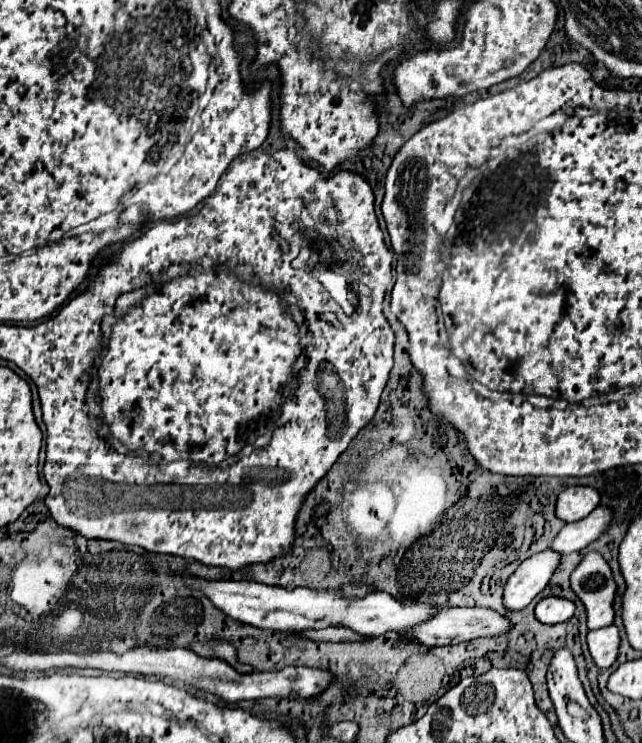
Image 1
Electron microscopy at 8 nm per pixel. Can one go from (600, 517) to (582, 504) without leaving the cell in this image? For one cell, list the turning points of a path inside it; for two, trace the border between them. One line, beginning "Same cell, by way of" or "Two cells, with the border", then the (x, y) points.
Two cells, with the border (566, 523), (577, 522), (577, 520), (583, 520), (583, 518), (586, 518), (593, 510), (595, 510), (595, 508), (597, 508), (597, 506), (600, 505)

